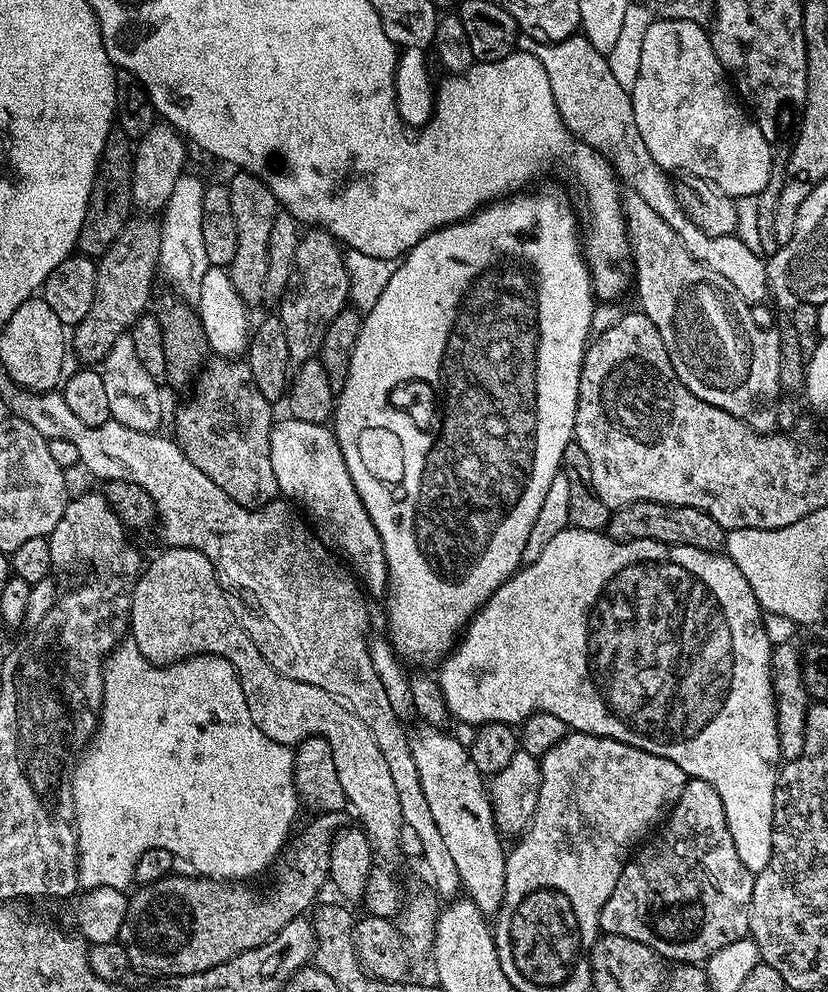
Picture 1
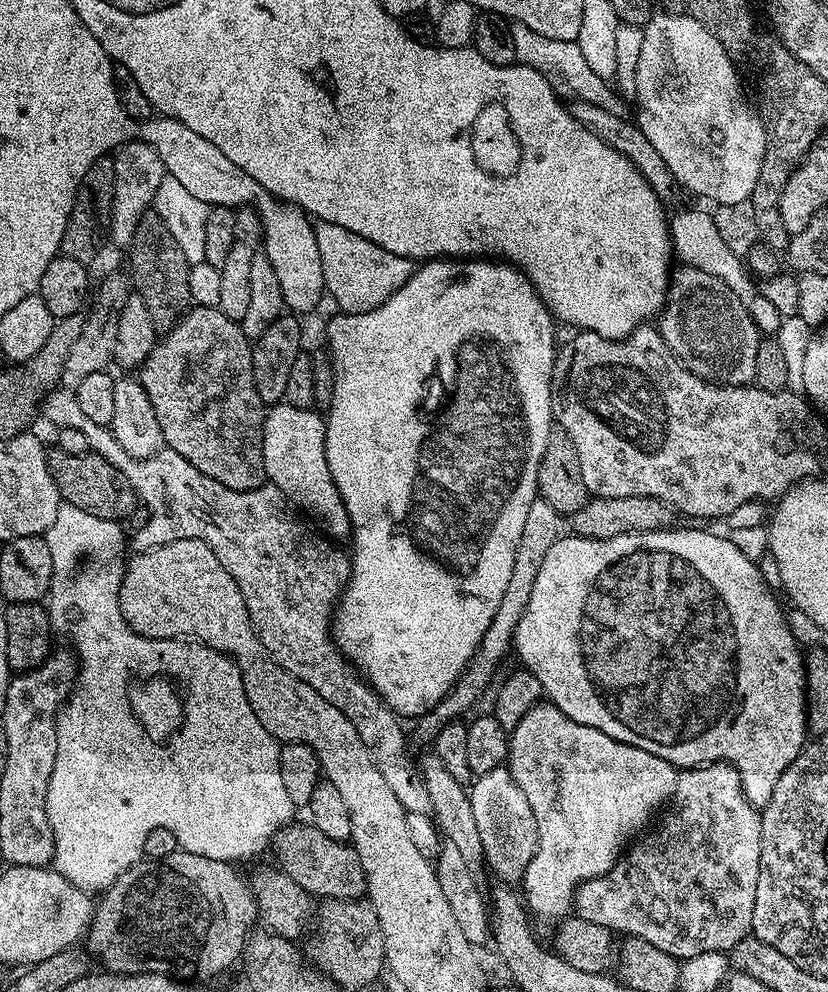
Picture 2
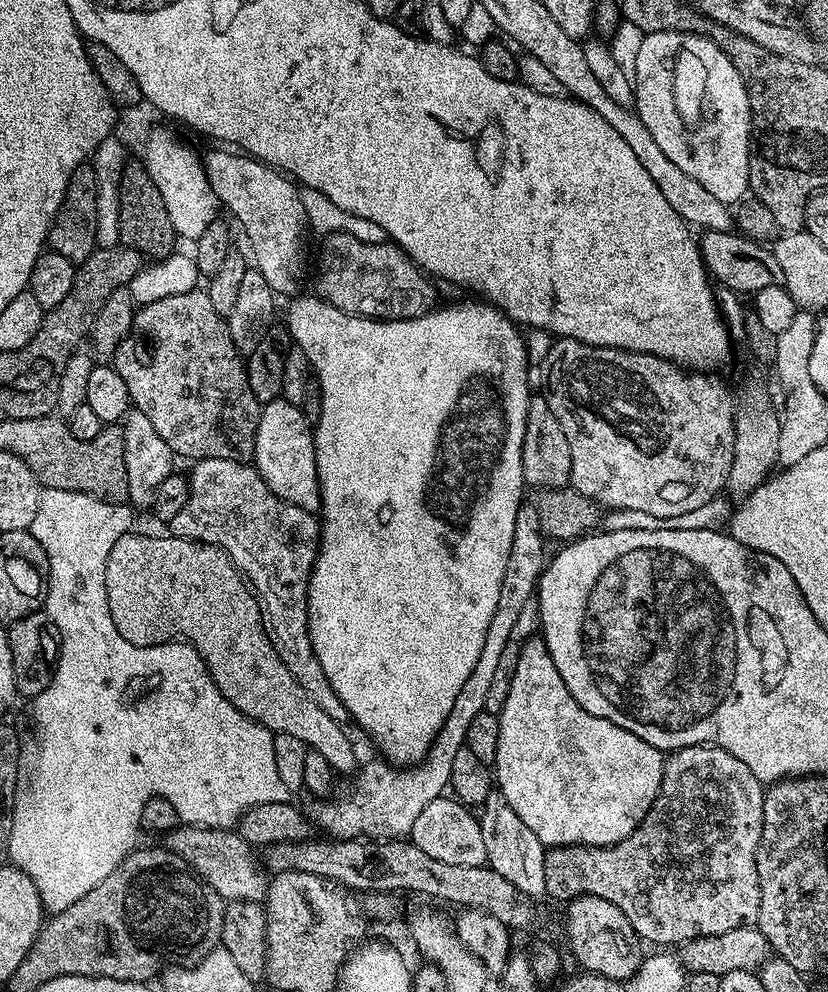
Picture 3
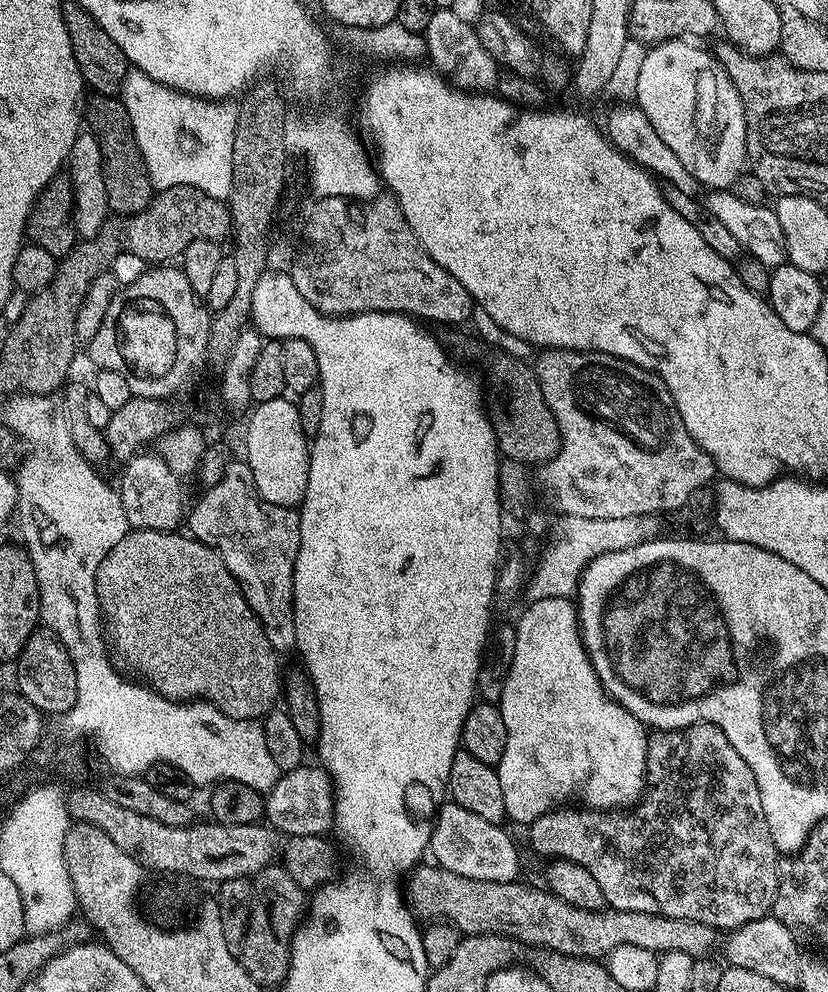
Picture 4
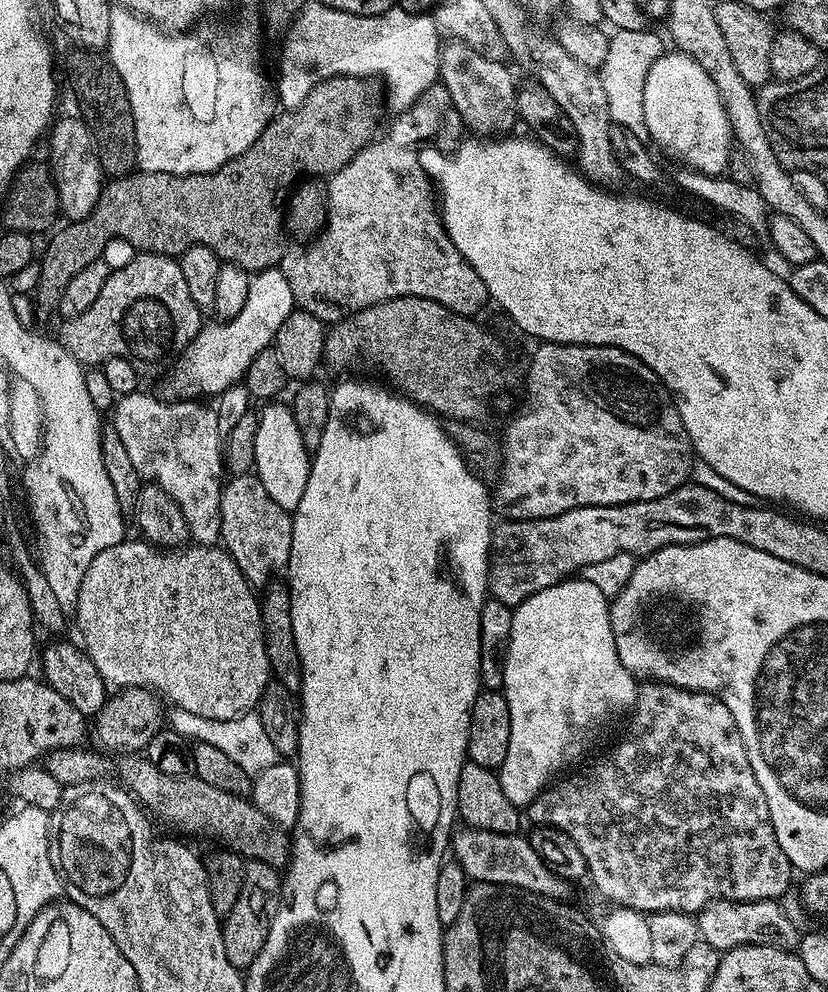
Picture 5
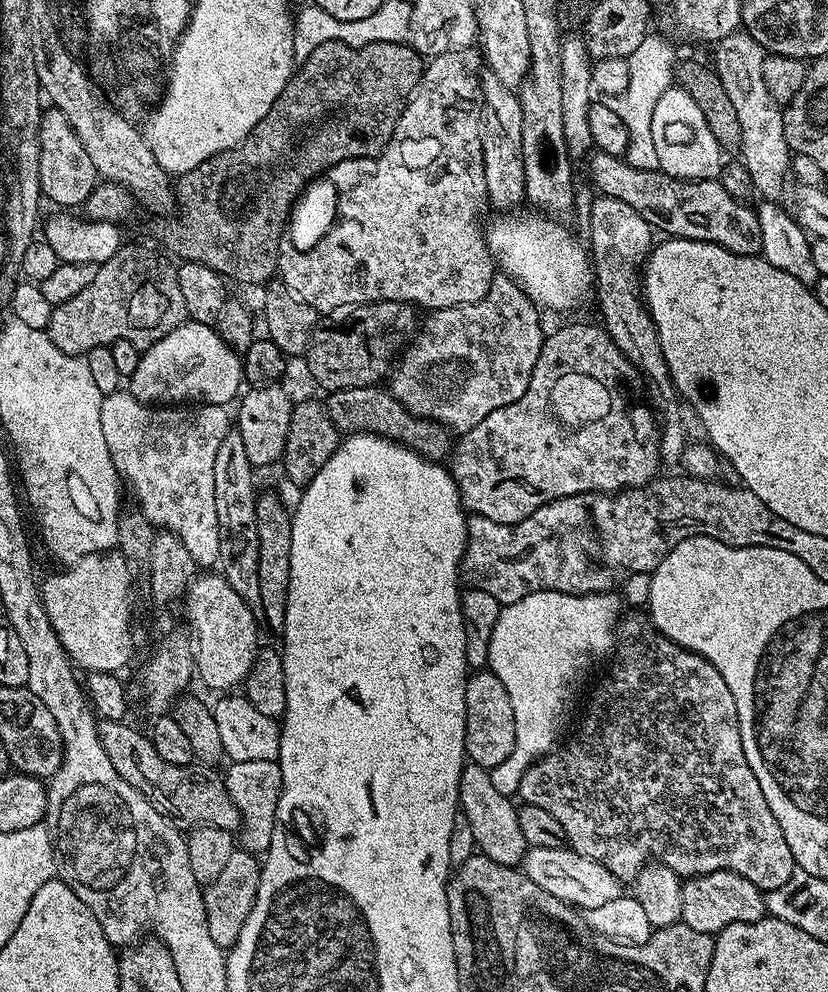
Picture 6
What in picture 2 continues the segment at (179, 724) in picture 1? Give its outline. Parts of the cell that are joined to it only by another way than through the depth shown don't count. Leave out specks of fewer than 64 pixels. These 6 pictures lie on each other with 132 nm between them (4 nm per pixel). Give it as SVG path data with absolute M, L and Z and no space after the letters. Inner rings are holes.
M61 503L58 510L58 518L54 518L54 522L44 533L43 538L50 548L50 554L53 556L53 570L52 583L50 595L46 600L46 607L48 610L48 619L52 622L52 627L57 633L68 632L68 636L72 639L71 647L74 649L74 655L78 661L78 671L76 674L76 682L72 689L72 695L64 702L64 707L60 709L59 716L56 717L56 757L54 758L54 770L50 774L50 782L48 783L48 793L46 794L46 814L48 815L48 825L54 834L54 854L52 855L52 864L55 870L73 883L74 886L80 888L82 891L89 894L103 893L105 888L119 878L123 872L130 870L136 864L140 863L144 852L143 842L146 841L146 836L154 831L155 828L168 830L174 838L177 839L179 847L190 854L202 854L202 858L214 858L215 860L226 860L229 862L241 862L247 856L256 856L263 848L267 849L271 845L272 837L275 836L279 828L283 828L285 824L293 819L294 807L289 795L286 794L285 785L282 783L281 770L279 769L279 752L281 745L274 737L266 730L266 726L262 726L262 722L258 722L258 714L254 714L254 710L250 706L250 702L246 698L246 690L242 686L242 674L238 670L235 662L225 656L224 653L214 650L210 646L200 643L198 640L190 640L187 638L177 638L175 640L155 640L154 638L146 638L140 636L124 621L122 614L122 606L120 605L120 581L122 579L122 568L116 564L112 564L119 558L123 548L126 548L126 532L122 529L121 521L107 520L106 518L94 518L94 514L86 514L86 510L78 510L78 506L70 506L69 504Z

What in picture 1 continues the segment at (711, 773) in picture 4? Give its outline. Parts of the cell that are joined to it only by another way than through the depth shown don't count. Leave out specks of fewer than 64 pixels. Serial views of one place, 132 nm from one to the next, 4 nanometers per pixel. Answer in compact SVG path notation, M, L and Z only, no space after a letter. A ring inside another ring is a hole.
M689 779L677 802L682 804L673 804L670 808L678 810L672 812L676 822L672 824L665 819L655 833L656 836L661 831L656 838L649 839L622 870L610 898L606 898L606 906L600 911L600 931L634 939L668 962L703 965L722 946L730 946L730 942L749 935L754 874L738 858L738 849L726 822L726 810L722 810L722 798L718 798L718 790L710 782Z

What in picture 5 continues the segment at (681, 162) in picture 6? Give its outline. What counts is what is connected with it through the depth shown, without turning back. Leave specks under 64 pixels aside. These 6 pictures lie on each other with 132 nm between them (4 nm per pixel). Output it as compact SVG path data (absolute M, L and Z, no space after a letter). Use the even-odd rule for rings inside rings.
M679 50L665 51L658 57L646 76L642 111L653 145L677 156L684 163L681 165L693 172L715 177L727 173L728 162L734 156L732 127L718 88L694 58Z

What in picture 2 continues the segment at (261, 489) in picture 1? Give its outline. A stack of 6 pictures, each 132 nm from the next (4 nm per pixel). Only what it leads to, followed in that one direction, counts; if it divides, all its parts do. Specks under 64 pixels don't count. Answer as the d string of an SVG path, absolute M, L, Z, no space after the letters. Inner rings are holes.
M189 307L186 314L163 333L146 362L140 365L138 379L150 398L150 406L154 406L154 414L158 414L165 445L182 454L190 466L230 490L245 492L266 483L268 475L262 458L266 405L258 398L254 386L252 344L237 321L226 318L219 307Z

